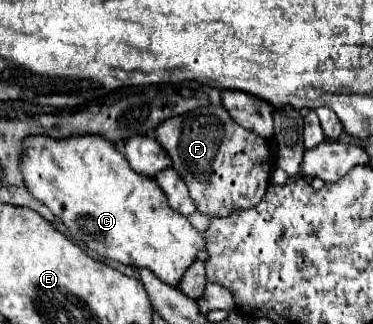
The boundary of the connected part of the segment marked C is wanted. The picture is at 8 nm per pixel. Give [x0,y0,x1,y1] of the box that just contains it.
[20,135,206,287]

